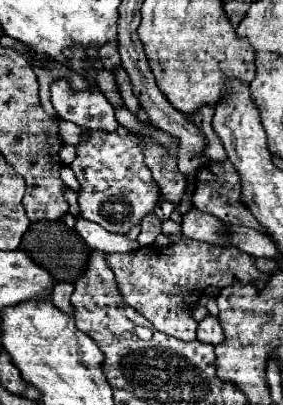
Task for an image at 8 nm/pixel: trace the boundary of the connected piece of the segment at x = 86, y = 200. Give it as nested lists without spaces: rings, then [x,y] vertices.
[[[123,125],[117,131],[85,131],[77,145],[77,157],[69,165],[79,181],[79,211],[85,219],[99,223],[111,233],[125,235],[131,227],[155,209],[159,203],[159,187],[151,177],[149,167],[143,163],[145,145]]]

